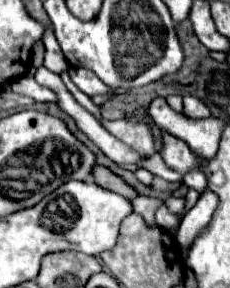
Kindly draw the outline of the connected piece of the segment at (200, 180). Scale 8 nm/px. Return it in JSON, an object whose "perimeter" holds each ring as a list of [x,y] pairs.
{"perimeter":[[[191,169],[183,175],[183,185],[195,189],[199,195],[203,195],[203,191],[207,189],[207,177],[201,169]]]}

